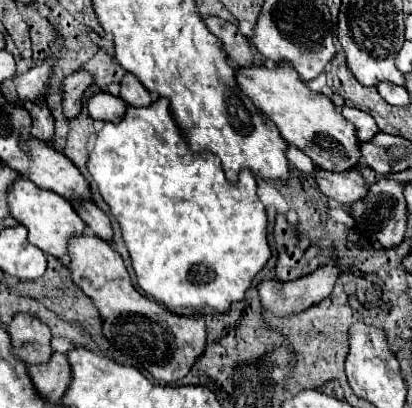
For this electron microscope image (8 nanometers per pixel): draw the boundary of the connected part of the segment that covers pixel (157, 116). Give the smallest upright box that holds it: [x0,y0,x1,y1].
[87,98,271,312]

